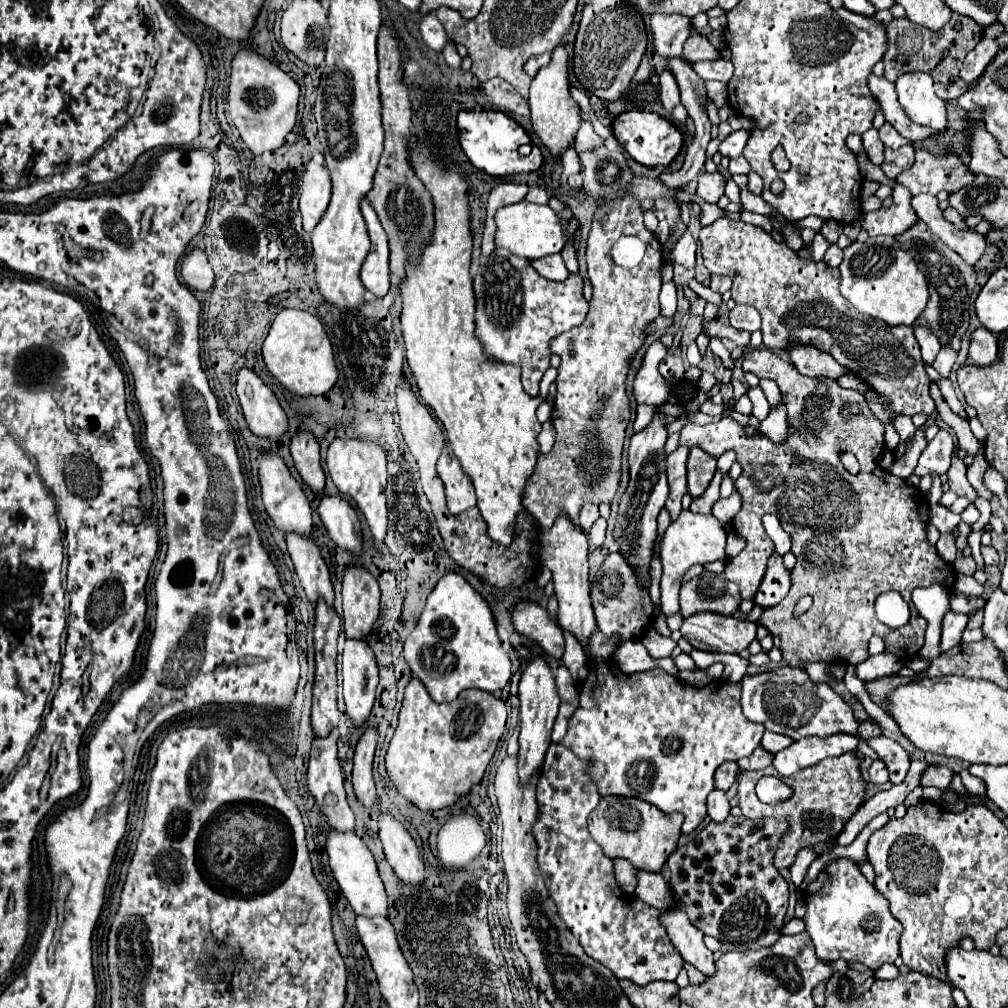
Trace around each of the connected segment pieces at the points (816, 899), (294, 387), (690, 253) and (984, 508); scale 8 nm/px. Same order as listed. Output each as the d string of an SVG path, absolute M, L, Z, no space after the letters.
M848 858L830 860L804 890L806 932L810 934L816 954L824 960L860 962L878 970L900 956L902 924L888 908L888 900L866 880L860 866Z
M284 308L276 314L272 328L262 344L262 358L268 372L296 396L326 394L338 378L328 334L322 322L306 310Z
M686 232L676 248L670 252L670 262L676 262L680 266L684 266L686 270L694 270L696 266L696 240L690 236L690 232Z
M980 498L980 500L978 500L978 502L974 504L974 506L976 506L978 510L980 510L981 516L979 520L971 526L971 528L972 531L978 531L983 528L988 520L990 520L992 511L990 507L990 502L988 502L988 500L984 500L984 498Z

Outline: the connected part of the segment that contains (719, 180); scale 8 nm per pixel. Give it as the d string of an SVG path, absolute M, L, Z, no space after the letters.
M700 174L698 176L698 196L710 204L716 204L724 194L726 178L722 174Z

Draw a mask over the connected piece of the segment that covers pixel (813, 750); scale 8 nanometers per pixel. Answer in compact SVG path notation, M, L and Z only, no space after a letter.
M832 734L828 738L808 736L796 740L792 746L780 750L774 756L774 768L782 776L792 776L794 772L812 766L828 756L840 756L844 752L854 752L858 748L858 736L852 734Z

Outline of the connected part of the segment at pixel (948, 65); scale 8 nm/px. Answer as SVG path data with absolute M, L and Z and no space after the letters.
M954 12L950 22L938 32L912 24L908 18L892 18L890 24L886 26L886 38L888 38L888 48L886 48L882 62L884 62L884 76L890 82L894 82L896 76L900 76L904 72L928 72L928 74L932 74L936 94L942 100L954 102L964 92L968 92L970 84L966 84L960 78L960 68L962 68L966 54L982 38L982 26L976 24L976 20L972 20L970 16Z

